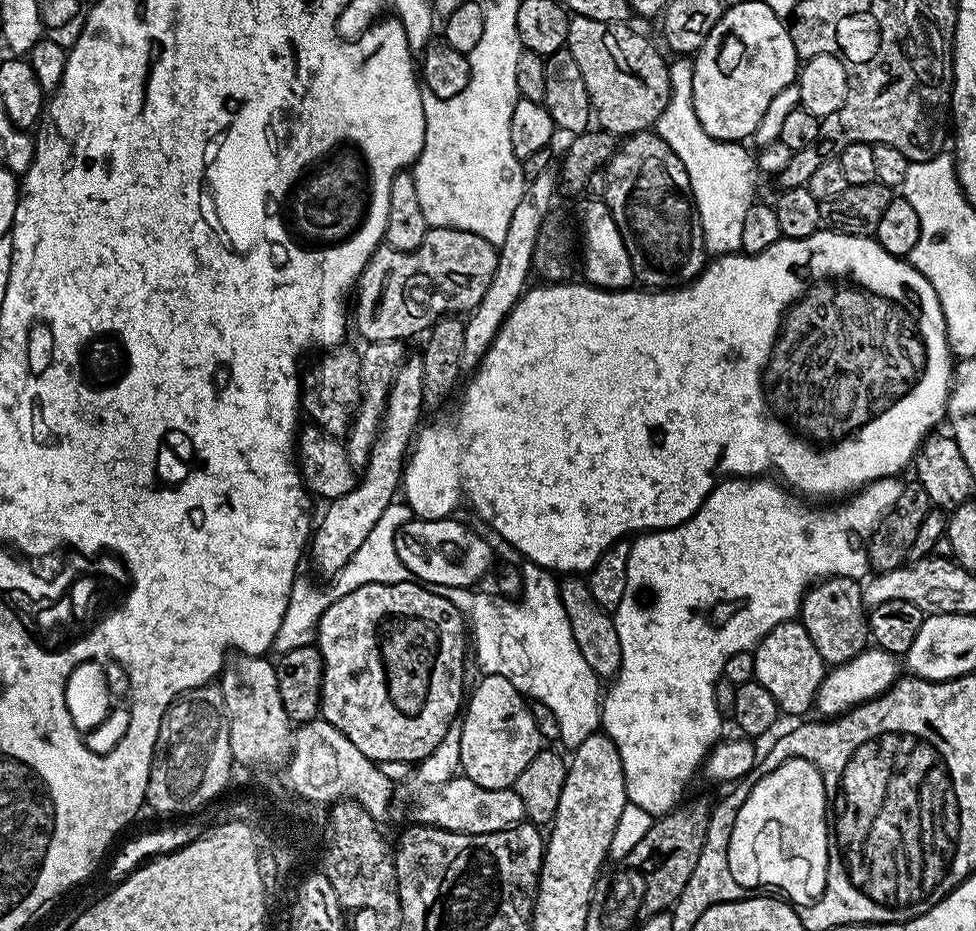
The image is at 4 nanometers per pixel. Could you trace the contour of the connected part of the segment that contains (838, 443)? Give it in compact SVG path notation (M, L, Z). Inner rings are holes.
M821 230L821 231L819 231L819 232L815 232L815 233L814 233L814 234L810 234L810 235L809 235L809 236L807 236L807 237L806 237L806 238L798 238L798 239L797 239L797 240L785 240L785 239L783 239L783 238L782 238L782 239L780 239L780 240L779 240L779 241L778 241L778 242L774 242L774 246L770 246L770 247L769 247L769 248L767 248L767 249L766 249L766 250L762 250L762 251L761 251L761 252L759 252L759 253L758 253L758 254L754 254L754 255L753 255L753 256L749 256L749 255L747 255L747 254L729 254L729 255L726 255L726 256L718 256L718 257L715 257L715 259L713 259L713 260L712 260L712 261L711 261L711 262L708 262L708 263L705 263L705 265L704 265L704 271L703 271L703 272L701 272L701 273L700 273L700 275L699 275L699 276L697 276L697 277L696 277L696 279L695 279L695 280L693 280L693 281L692 281L692 283L690 283L690 284L686 284L686 285L683 285L683 286L681 286L681 287L678 287L678 288L665 288L665 289L663 289L663 290L641 290L641 289L640 289L640 288L639 288L639 287L636 287L636 286L633 286L633 287L631 287L631 288L621 288L621 289L619 289L619 290L613 290L613 289L610 289L610 288L595 288L595 286L594 286L594 285L592 285L592 284L589 284L589 283L587 283L587 282L579 282L579 283L580 283L580 284L576 284L576 283L577 283L577 282L565 282L565 283L562 283L562 284L553 284L553 283L551 283L551 282L544 282L544 283L541 283L541 284L540 284L540 285L539 285L539 286L540 286L540 287L541 287L541 288L535 288L535 286L532 286L532 287L529 287L529 288L528 288L528 289L527 289L527 291L525 291L525 293L524 293L524 295L523 295L523 296L521 296L521 298L520 298L520 301L518 301L518 302L517 302L517 304L516 304L516 305L515 305L515 306L514 306L514 308L513 308L513 309L512 309L512 310L510 310L510 314L509 314L509 315L508 315L508 317L506 317L506 318L505 318L505 320L504 320L504 321L503 321L503 322L502 322L502 326L501 326L501 327L500 327L500 329L499 329L499 330L498 330L498 334L497 334L497 336L496 336L496 337L495 337L495 338L494 338L494 340L493 340L493 342L492 342L492 344L491 344L491 346L490 346L490 347L489 347L489 349L488 349L488 350L486 350L486 352L485 352L485 354L484 354L484 356L483 356L483 357L482 357L482 358L481 358L481 360L480 360L480 363L479 363L479 364L478 364L478 365L477 365L477 366L476 366L476 367L475 367L475 369L474 369L474 371L473 371L473 372L472 372L472 373L471 373L471 375L469 375L469 376L472 376L472 375L473 375L473 376L472 376L472 377L470 377L470 378L469 378L469 380L468 380L468 385L466 385L466 386L465 386L465 388L464 388L464 397L462 397L462 398L461 398L461 400L460 400L460 421L458 421L458 422L457 422L457 424L455 424L455 422L454 422L454 421L452 421L452 420L436 420L436 421L434 421L434 422L433 422L433 424L428 424L428 425L426 425L426 424L427 424L427 423L425 423L425 424L424 424L424 425L423 425L423 427L421 427L421 428L420 428L420 429L419 429L419 432L418 432L418 435L417 435L417 436L416 436L416 437L415 437L415 440L414 440L414 443L413 443L413 444L412 444L412 445L411 445L411 448L410 448L410 455L409 455L409 456L408 456L408 457L407 457L407 460L406 460L406 463L405 463L405 466L404 466L404 475L403 475L403 477L402 477L402 496L405 496L405 498L406 498L406 499L408 499L408 504L409 504L409 506L410 506L410 507L412 507L412 512L411 512L411 515L412 515L412 516L413 516L413 517L416 517L416 518L419 518L419 519L421 519L421 520L428 520L428 521L436 521L436 520L445 520L445 519L449 519L449 518L450 518L450 517L451 517L451 514L452 514L452 513L455 513L455 512L452 512L452 511L454 511L454 510L455 510L455 508L456 508L456 507L458 507L458 506L459 506L459 504L460 504L460 499L462 499L462 498L463 498L463 496L464 496L464 492L465 492L465 494L466 494L466 495L468 495L468 504L469 504L469 506L470 506L470 507L472 507L472 508L473 508L473 510L474 510L474 511L476 511L476 512L477 512L477 514L478 514L478 515L480 515L480 516L481 516L481 518L482 518L482 519L484 519L484 520L485 520L485 522L486 522L486 523L488 523L488 524L489 524L489 526L490 526L490 527L492 527L492 528L493 528L493 530L494 530L494 531L496 531L496 532L497 532L497 534L498 534L498 535L500 535L500 536L501 536L501 538L502 538L502 539L504 539L504 540L505 540L505 542L506 542L506 543L508 543L508 544L509 544L509 546L510 546L510 547L512 547L512 548L517 548L517 550L518 550L518 551L520 551L520 552L521 552L521 554L522 554L522 555L524 555L524 556L525 556L525 557L524 557L524 558L523 558L523 559L524 559L524 560L525 560L525 561L527 561L527 563L529 563L529 564L537 564L537 566L538 566L538 567L542 567L542 568L546 568L546 569L548 569L548 571L549 571L549 572L551 572L551 573L553 573L553 574L587 574L587 573L589 573L589 572L591 572L591 571L592 571L592 567L593 567L593 566L594 566L594 562L598 562L598 558L602 558L602 554L603 554L603 553L604 553L604 551L605 551L605 550L607 550L607 548L609 548L609 547L610 547L610 545L612 545L612 544L617 544L617 543L618 543L618 542L619 542L619 540L623 540L623 539L625 539L625 538L628 538L628 537L631 537L631 536L632 536L632 535L633 535L633 534L643 534L643 533L645 533L645 532L647 532L647 531L649 531L649 530L659 530L659 529L662 529L662 528L676 528L676 527L677 527L677 526L678 526L678 525L680 525L680 524L685 524L685 522L686 522L686 521L687 521L687 520L688 520L688 519L689 519L689 518L691 518L691 517L692 517L692 516L693 516L693 514L694 514L694 513L696 513L696 511L697 511L697 510L698 510L698 509L699 509L699 508L700 508L700 507L701 507L701 506L702 506L702 502L703 502L703 501L704 501L704 500L705 500L705 498L707 498L707 496L708 496L708 495L709 495L709 494L711 494L711 493L712 493L712 489L713 489L713 488L715 488L715 487L716 487L716 485L717 485L717 483L718 483L718 475L717 475L717 476L716 476L716 472L721 472L721 473L720 473L720 474L719 474L719 475L720 475L720 476L721 476L721 477L724 477L724 478L760 478L760 477L763 477L763 476L764 476L764 475L765 475L765 474L772 474L772 471L776 471L776 472L780 472L780 476L781 476L781 477L780 477L780 476L779 476L779 479L780 479L780 480L781 480L781 481L783 481L783 483L784 483L784 484L785 484L785 485L787 485L787 487L788 487L788 488L789 488L789 489L792 489L792 490L795 490L795 491L796 491L796 492L797 492L797 493L799 493L799 495L800 495L800 496L801 496L801 497L804 497L804 498L816 498L816 497L812 497L812 496L840 496L840 497L836 497L836 498L844 498L844 497L847 497L847 496L848 496L848 495L849 495L849 494L852 494L852 493L855 493L855 492L856 492L856 491L857 491L857 490L859 490L859 489L861 489L861 488L863 488L863 487L864 487L864 485L865 485L865 484L871 484L871 483L872 483L872 481L873 481L873 480L881 480L881 479L882 479L882 478L886 478L886 477L887 477L887 476L894 476L894 477L899 477L899 476L900 476L900 475L901 475L901 473L900 473L900 471L902 471L902 470L903 470L903 468L904 468L904 467L906 467L906 466L907 466L907 464L908 464L908 467L909 467L909 465L911 465L911 464L912 464L912 463L913 463L913 460L914 460L914 457L915 457L915 455L916 455L916 453L917 453L917 452L919 452L919 451L920 451L920 445L921 445L921 444L923 444L923 443L924 443L924 441L925 441L925 440L927 440L927 439L928 439L928 437L929 437L929 435L930 435L930 433L931 433L931 432L932 432L932 431L933 431L933 429L935 429L935 428L932 428L932 427L934 427L934 426L935 426L935 424L936 424L936 423L938 423L938 422L939 422L939 420L940 420L940 423L941 423L941 421L943 421L943 420L944 420L944 419L945 419L945 416L946 416L946 409L947 409L947 407L948 407L948 394L949 394L949 392L951 392L951 390L952 390L952 378L953 378L953 375L954 375L954 355L953 355L953 353L952 353L952 350L951 350L951 347L950 347L950 346L949 346L949 345L948 345L948 338L947 338L947 330L948 330L948 328L949 328L949 327L950 327L950 325L949 325L949 323L948 323L948 321L947 321L947 319L946 319L946 309L945 309L945 307L944 307L944 305L943 305L943 303L942 303L942 302L941 302L941 300L940 300L940 299L939 299L939 298L938 298L938 294L934 294L934 286L930 286L930 282L929 282L929 281L928 281L928 279L926 279L926 277L925 277L925 276L923 276L923 275L922 275L922 273L920 273L920 272L919 272L919 270L918 270L918 269L916 269L916 268L915 268L915 266L913 266L913 265L912 265L912 264L910 264L910 263L908 263L908 261L907 261L907 259L904 259L904 258L901 258L901 257L899 257L899 256L895 256L895 255L894 255L894 254L890 254L890 253L889 253L889 252L887 252L887 251L886 251L886 250L882 250L882 246L881 246L881 245L880 245L880 244L879 244L879 243L878 243L878 242L877 242L877 240L876 240L876 239L875 239L875 238L873 238L873 237L871 237L871 236L851 236L851 235L850 235L850 234L842 234L842 233L841 233L841 232L833 232L833 231L831 231L831 230Z

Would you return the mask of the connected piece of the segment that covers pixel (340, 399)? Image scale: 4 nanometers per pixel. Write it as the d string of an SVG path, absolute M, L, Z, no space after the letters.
M337 346L325 351L324 356L312 368L312 373L302 380L302 408L312 415L311 423L325 436L347 437L361 400L360 352L349 346Z

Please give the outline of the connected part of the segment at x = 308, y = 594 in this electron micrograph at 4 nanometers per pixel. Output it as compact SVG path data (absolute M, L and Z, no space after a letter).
M389 510L378 518L378 523L374 525L374 530L366 537L366 542L362 542L362 547L346 566L331 581L328 589L315 588L310 581L298 578L294 582L292 592L288 596L286 614L282 618L282 626L278 626L278 634L274 638L271 651L276 654L283 654L301 648L307 644L312 644L316 625L320 622L320 616L338 598L350 594L350 590L358 590L358 586L363 584L397 584L409 579L406 566L402 566L402 558L398 558L396 549L396 537L402 527L401 517L395 516L395 511Z

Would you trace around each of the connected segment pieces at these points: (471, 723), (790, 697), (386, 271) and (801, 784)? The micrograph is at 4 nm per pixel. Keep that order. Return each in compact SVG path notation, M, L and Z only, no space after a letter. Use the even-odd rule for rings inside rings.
M481 675L476 689L471 689L462 712L462 758L460 772L470 778L470 782L478 782L478 786L487 788L511 788L516 783L518 774L526 770L530 758L541 751L542 739L535 728L535 720L531 716L529 701L521 695L511 682L500 676Z
M796 620L774 626L774 630L763 636L754 649L754 679L770 690L785 717L813 711L825 675L824 659L818 654L814 642L810 642L810 634L806 634L804 625Z
M429 228L426 238L422 238L422 246L418 246L418 250L414 250L413 252L403 252L402 250L394 250L387 246L381 246L376 249L376 252L370 258L370 262L366 262L362 274L356 280L356 287L354 289L356 305L351 305L350 308L351 323L354 325L354 328L356 324L356 332L364 342L378 343L390 342L391 340L408 342L411 336L416 336L419 332L421 334L427 333L435 320L440 320L449 314L467 314L472 311L474 306L478 306L478 302L482 302L482 294L486 294L486 286L490 286L490 278L494 278L497 255L497 245L486 242L486 238L478 238L478 234L470 234L466 230L454 230L453 228Z
M787 760L778 770L761 776L746 802L742 802L730 834L730 874L746 890L764 890L769 884L793 905L807 906L820 900L826 890L829 851L830 821L824 776L810 762Z

